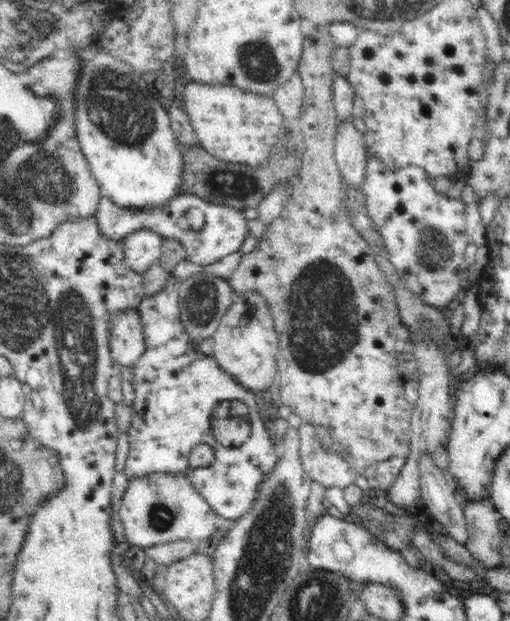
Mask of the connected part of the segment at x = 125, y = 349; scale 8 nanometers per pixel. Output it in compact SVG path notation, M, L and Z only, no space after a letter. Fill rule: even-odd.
M121 310L110 319L109 348L112 359L122 365L123 369L131 368L145 351L145 338L138 310Z

